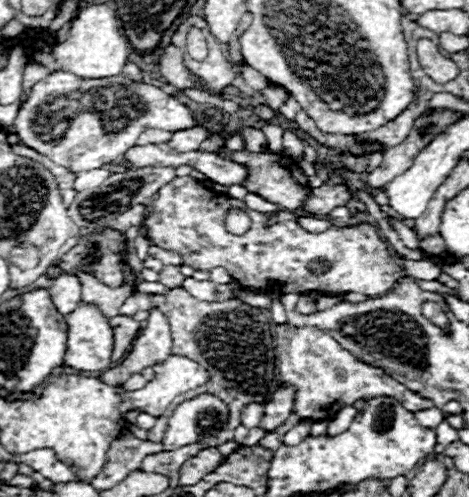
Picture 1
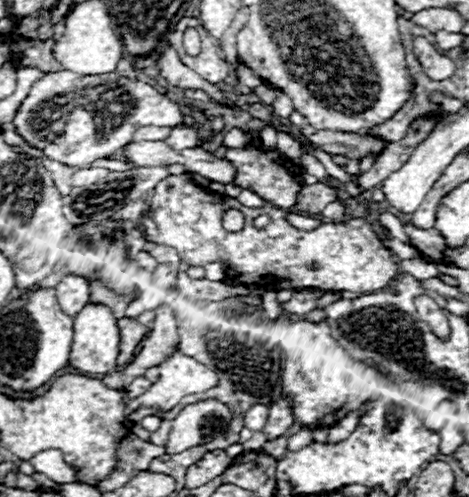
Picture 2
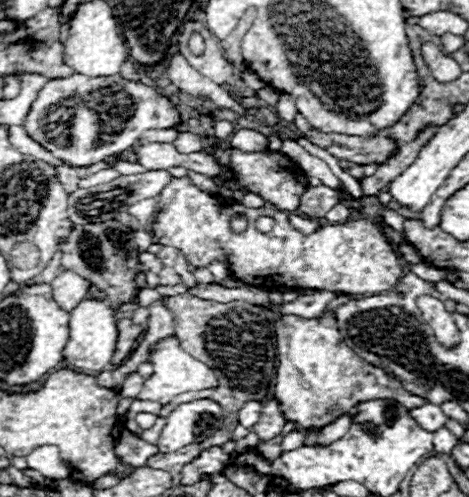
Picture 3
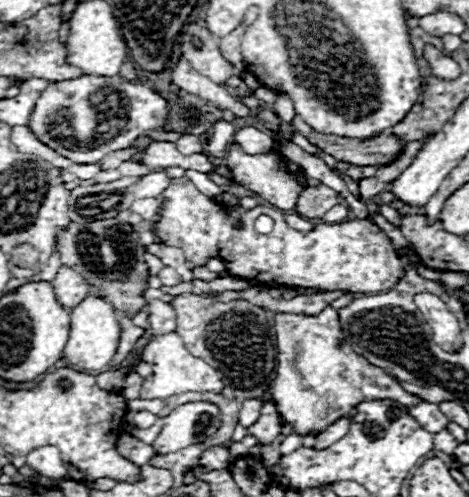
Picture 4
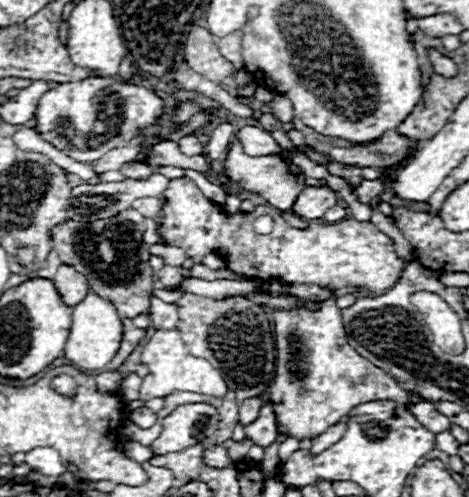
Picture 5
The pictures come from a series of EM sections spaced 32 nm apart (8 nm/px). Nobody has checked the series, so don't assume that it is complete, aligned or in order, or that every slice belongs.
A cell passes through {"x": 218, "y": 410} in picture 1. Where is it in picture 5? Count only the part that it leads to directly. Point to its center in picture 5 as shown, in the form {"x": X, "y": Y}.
{"x": 187, "y": 425}

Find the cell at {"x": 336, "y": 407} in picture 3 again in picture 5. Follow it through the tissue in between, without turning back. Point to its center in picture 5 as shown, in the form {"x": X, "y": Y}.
{"x": 319, "y": 379}

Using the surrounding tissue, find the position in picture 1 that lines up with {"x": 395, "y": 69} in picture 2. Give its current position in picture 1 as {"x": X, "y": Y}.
{"x": 400, "y": 72}

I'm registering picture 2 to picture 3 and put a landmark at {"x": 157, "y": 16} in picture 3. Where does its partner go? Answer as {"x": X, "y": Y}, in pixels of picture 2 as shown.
{"x": 152, "y": 13}

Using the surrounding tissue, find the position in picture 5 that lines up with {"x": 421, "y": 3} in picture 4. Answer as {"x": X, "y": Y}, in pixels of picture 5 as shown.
{"x": 421, "y": 3}

